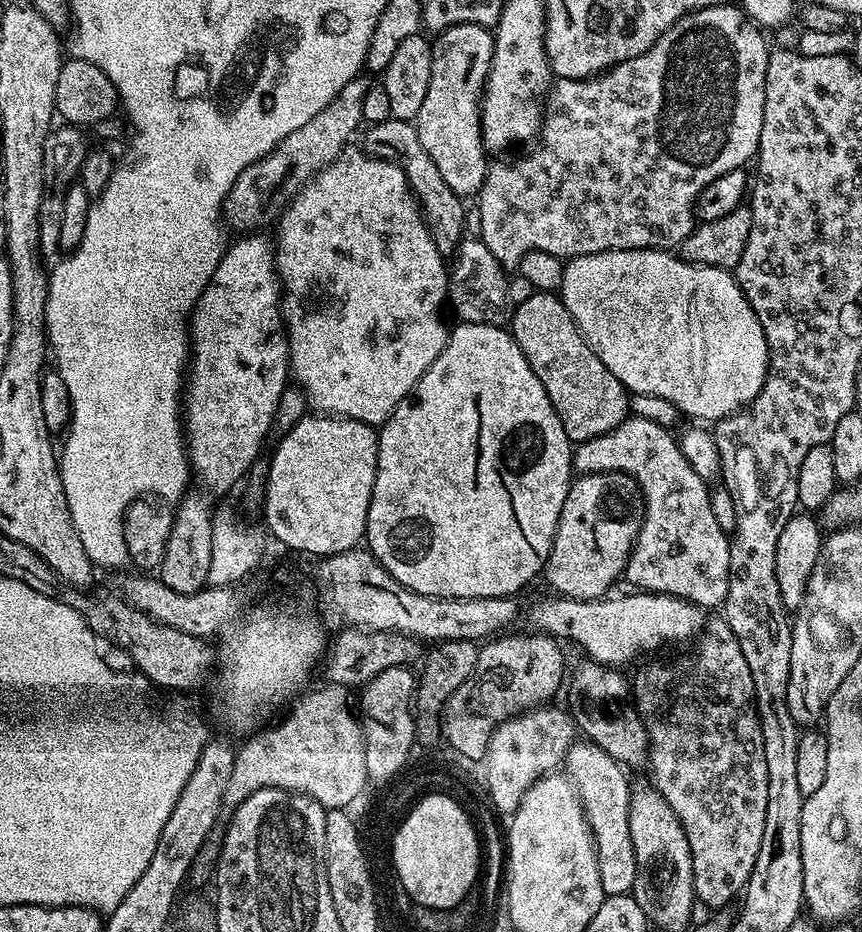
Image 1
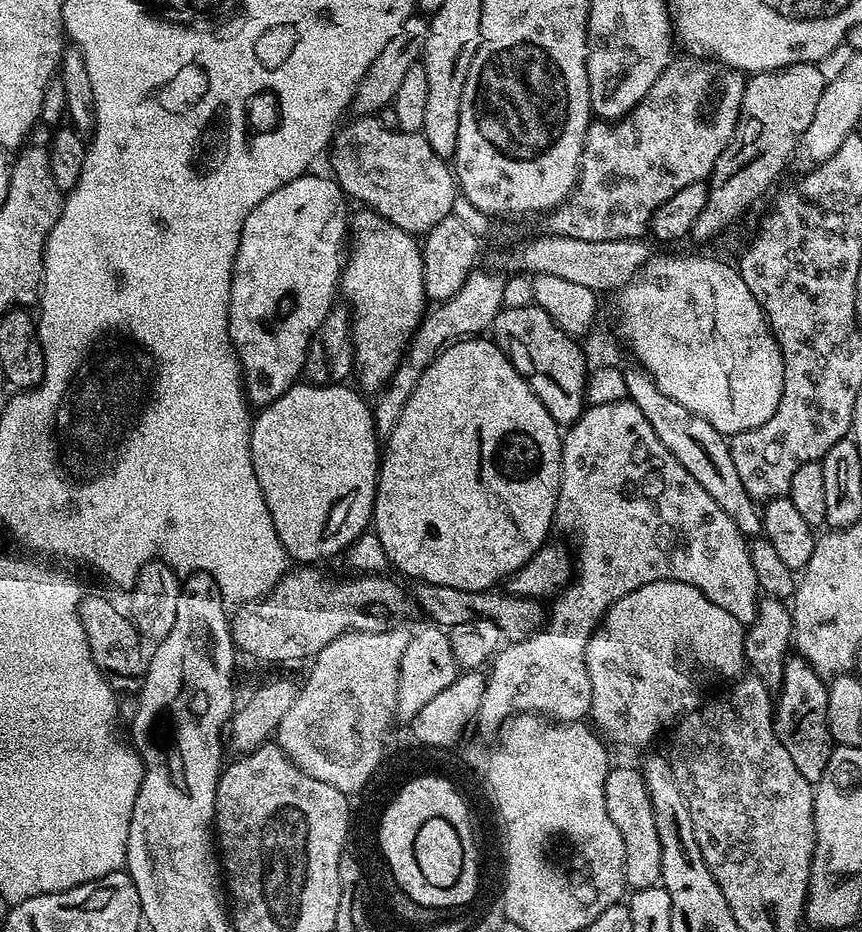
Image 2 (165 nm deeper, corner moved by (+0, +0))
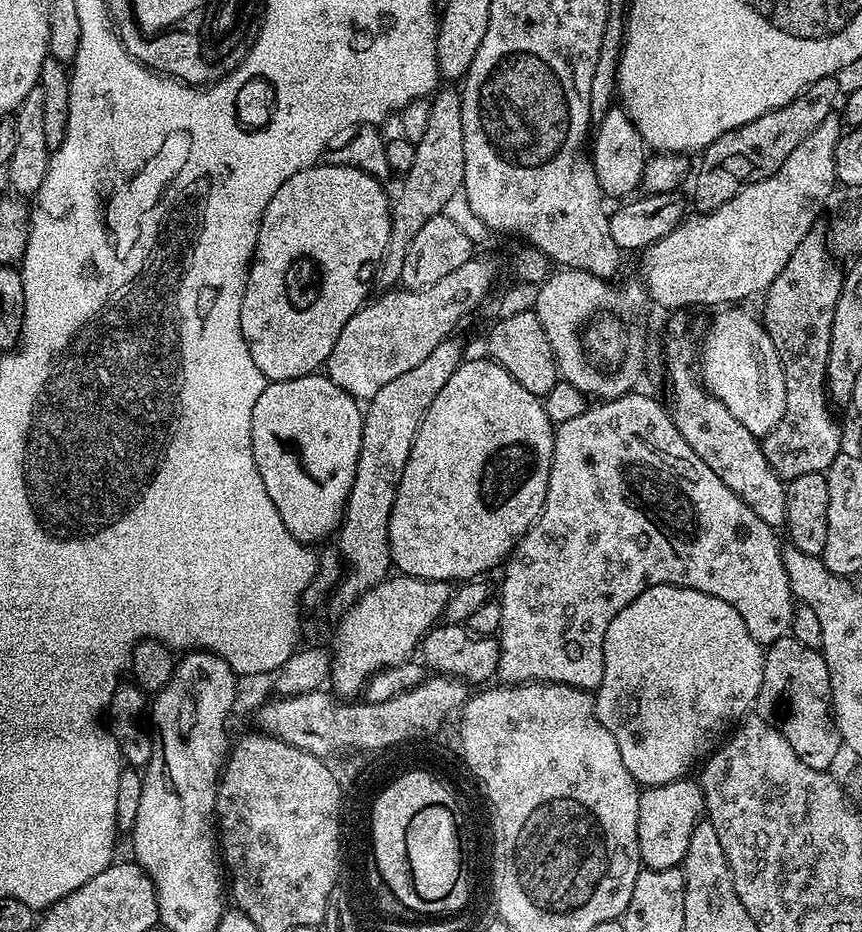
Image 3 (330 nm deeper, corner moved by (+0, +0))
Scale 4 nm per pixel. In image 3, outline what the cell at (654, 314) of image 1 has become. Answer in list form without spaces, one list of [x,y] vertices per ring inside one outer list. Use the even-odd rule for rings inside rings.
[[[728,306],[717,311],[720,313],[713,318],[698,348],[698,376],[708,393],[718,398],[718,402],[722,402],[722,406],[726,406],[726,410],[730,410],[730,414],[734,414],[734,418],[738,418],[738,422],[750,430],[750,434],[762,438],[771,428],[778,426],[786,410],[786,378],[782,374],[778,350],[763,323],[740,308],[743,307]]]

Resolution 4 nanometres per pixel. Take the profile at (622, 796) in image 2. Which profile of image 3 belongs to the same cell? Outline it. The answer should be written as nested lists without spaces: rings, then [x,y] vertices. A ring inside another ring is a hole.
[[[692,778],[675,780],[657,788],[644,788],[638,802],[638,850],[641,865],[654,870],[680,868],[705,808],[704,791]]]

